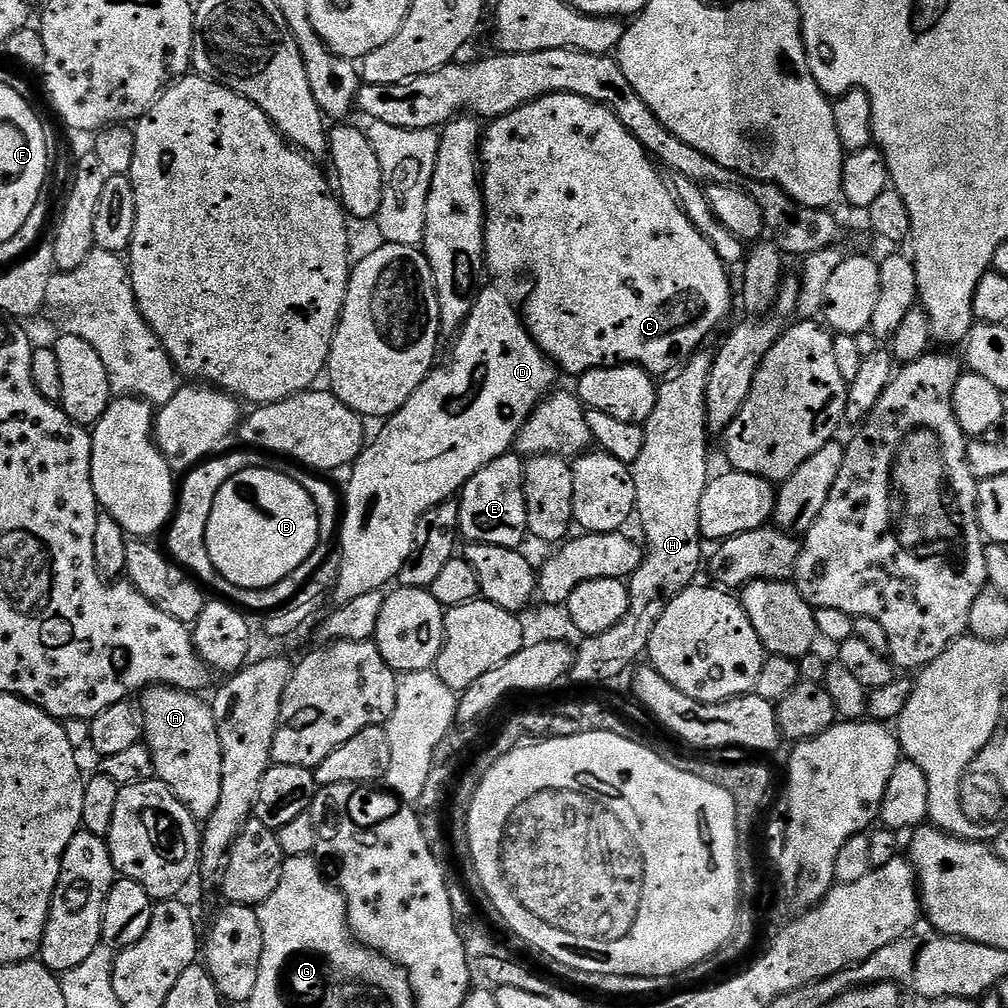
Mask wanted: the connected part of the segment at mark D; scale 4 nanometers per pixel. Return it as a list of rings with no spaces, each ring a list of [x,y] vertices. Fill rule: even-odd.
[[[486,288],[477,295],[466,322],[461,326],[458,335],[455,337],[455,340],[457,339],[456,345],[453,346],[452,353],[448,356],[449,364],[442,365],[443,363],[441,363],[439,366],[433,367],[428,377],[422,382],[422,386],[418,390],[414,390],[412,397],[385,423],[388,425],[377,434],[376,441],[373,444],[371,441],[360,453],[360,456],[357,457],[355,463],[351,465],[350,472],[352,472],[352,477],[348,480],[348,489],[342,492],[344,509],[342,512],[342,523],[338,528],[340,573],[336,576],[335,603],[337,605],[354,602],[354,598],[362,598],[362,594],[370,594],[371,592],[387,589],[389,587],[387,584],[391,580],[393,583],[399,577],[406,558],[410,558],[410,550],[414,546],[414,530],[416,529],[417,522],[422,518],[422,514],[426,514],[426,510],[438,506],[444,500],[453,499],[460,489],[464,487],[464,483],[470,478],[474,478],[474,474],[478,474],[478,470],[482,470],[482,466],[494,462],[494,458],[509,455],[513,451],[516,435],[522,430],[522,426],[528,420],[529,414],[532,413],[541,400],[545,399],[557,387],[556,376],[558,377],[558,369],[544,355],[544,351],[532,340],[532,336],[524,324],[521,309],[517,305],[516,308],[512,305],[511,298],[502,289]]]

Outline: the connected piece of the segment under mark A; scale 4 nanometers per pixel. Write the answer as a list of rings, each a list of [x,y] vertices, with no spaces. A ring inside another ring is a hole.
[[[149,686],[144,689],[139,697],[138,712],[142,717],[142,740],[147,744],[148,751],[154,758],[156,775],[162,783],[170,789],[190,810],[190,814],[198,822],[208,820],[219,806],[222,798],[222,746],[218,738],[218,726],[216,715],[212,713],[211,707],[204,704],[199,695],[191,692],[179,692],[176,688],[163,686]]]

